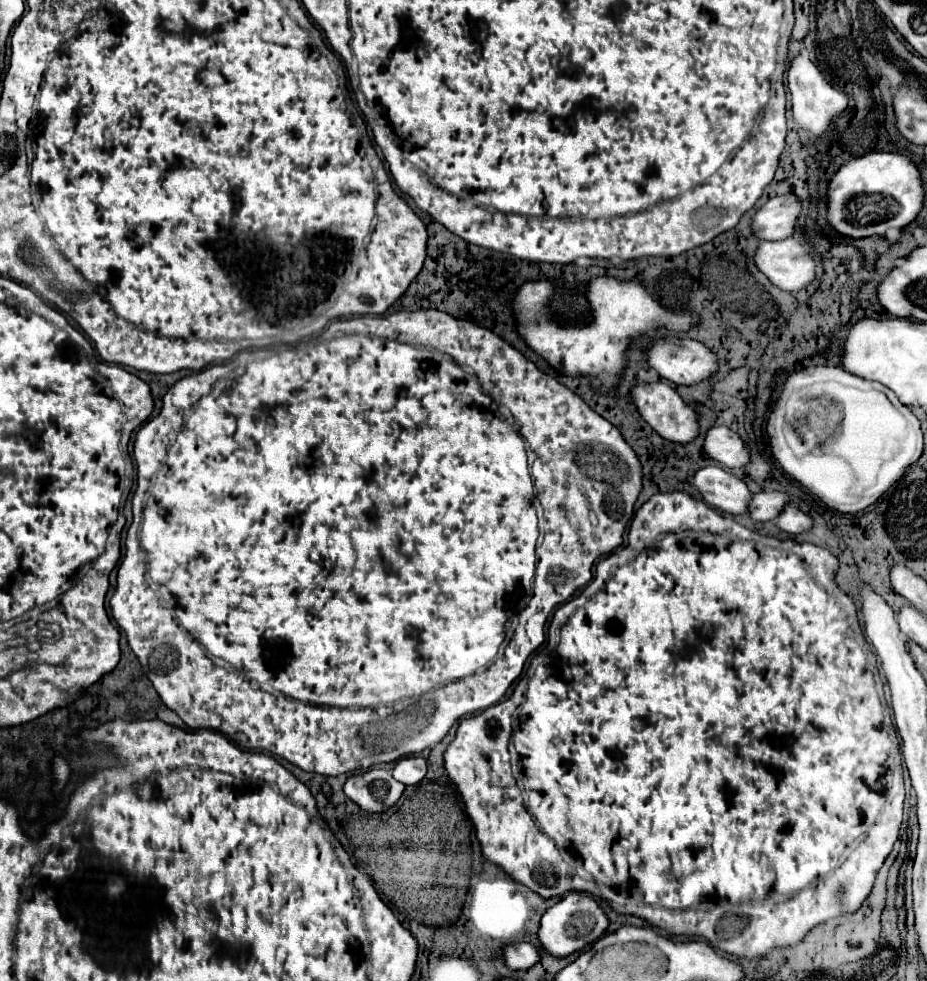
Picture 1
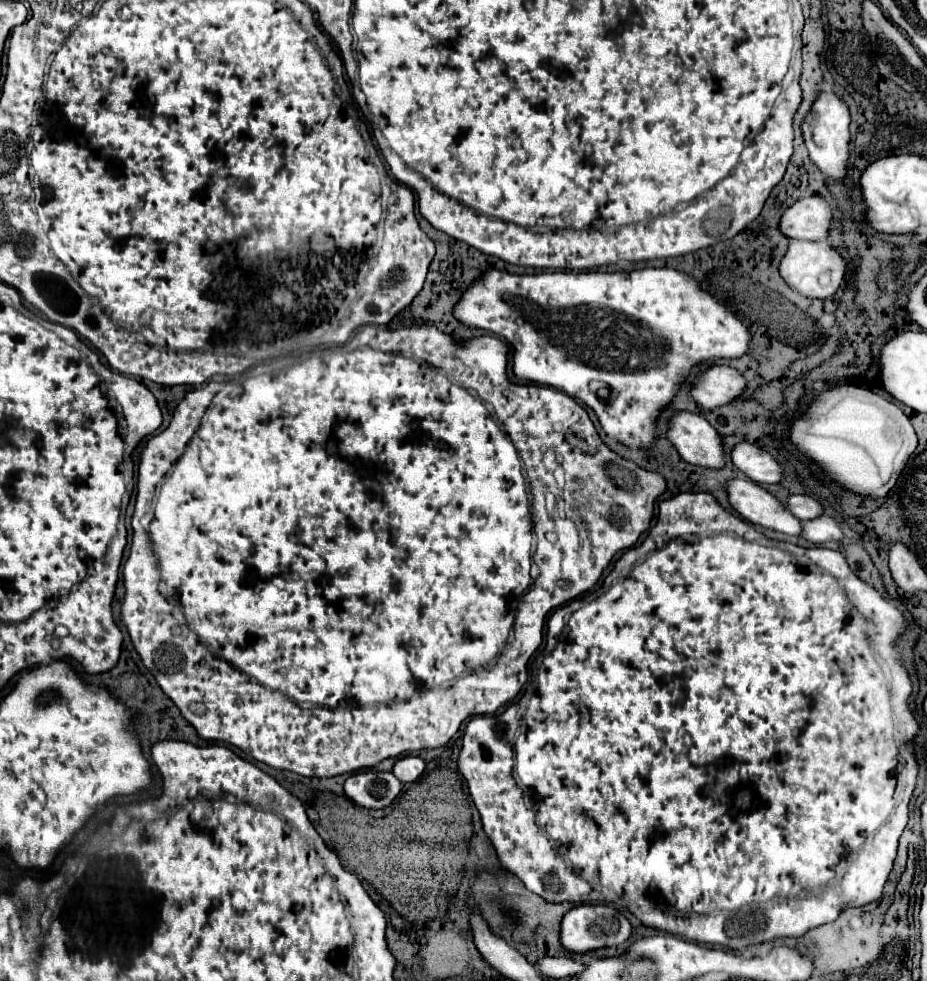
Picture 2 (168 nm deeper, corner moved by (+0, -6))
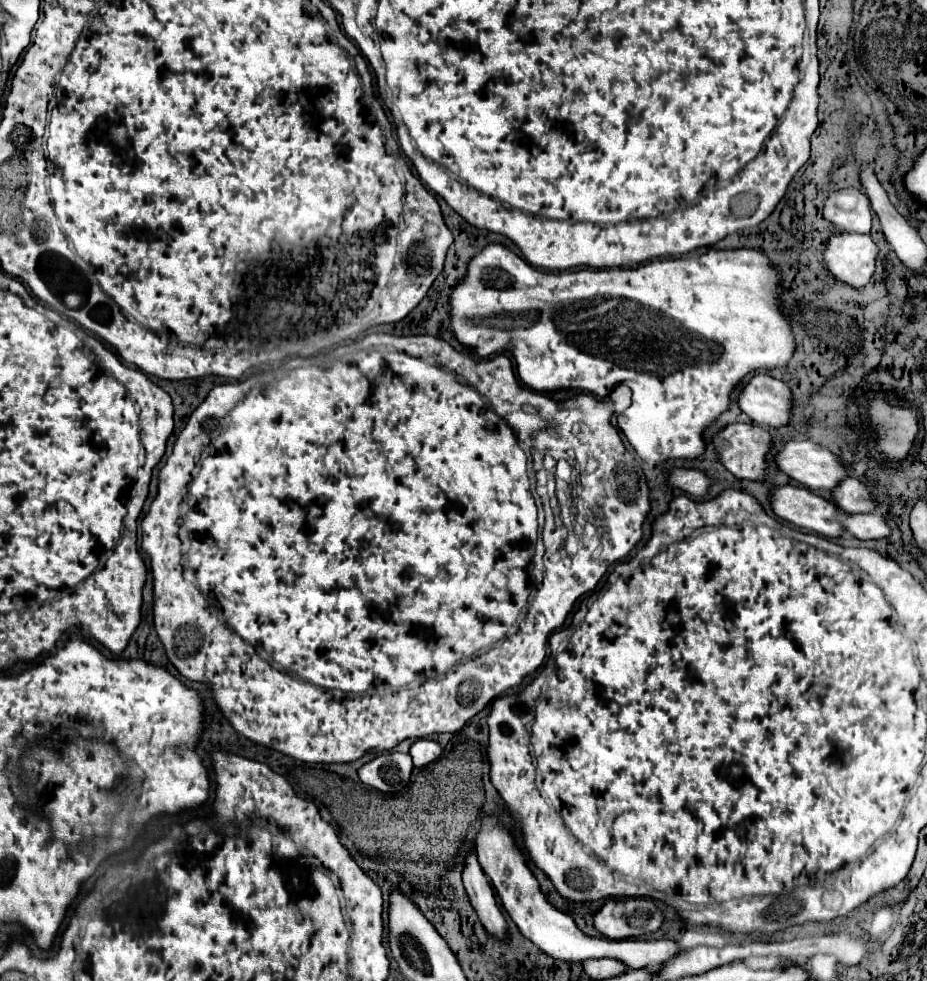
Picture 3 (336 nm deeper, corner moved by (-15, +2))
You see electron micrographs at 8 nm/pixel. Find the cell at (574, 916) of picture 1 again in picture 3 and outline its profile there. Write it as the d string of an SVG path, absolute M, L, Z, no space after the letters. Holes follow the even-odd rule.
M610 899L610 903L606 903L594 915L596 929L608 939L626 939L654 933L664 921L662 911L650 899L616 899L616 903L612 901L614 899Z

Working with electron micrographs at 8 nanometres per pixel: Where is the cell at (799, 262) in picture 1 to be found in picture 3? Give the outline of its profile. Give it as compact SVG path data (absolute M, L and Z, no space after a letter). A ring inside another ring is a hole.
M838 233L832 235L824 249L826 269L852 287L864 287L876 269L878 245L870 235Z

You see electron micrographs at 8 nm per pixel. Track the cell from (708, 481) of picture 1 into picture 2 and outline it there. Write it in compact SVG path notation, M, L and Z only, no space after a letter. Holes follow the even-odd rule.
M729 479L725 483L725 491L729 505L745 521L787 535L801 533L801 521L797 521L789 511L785 511L783 505L757 483L747 479Z

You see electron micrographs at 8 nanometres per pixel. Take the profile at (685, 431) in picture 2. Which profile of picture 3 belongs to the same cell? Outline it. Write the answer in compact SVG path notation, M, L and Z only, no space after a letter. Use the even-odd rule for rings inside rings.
M728 425L714 437L724 467L738 479L766 481L768 453L772 449L770 433L760 425Z

